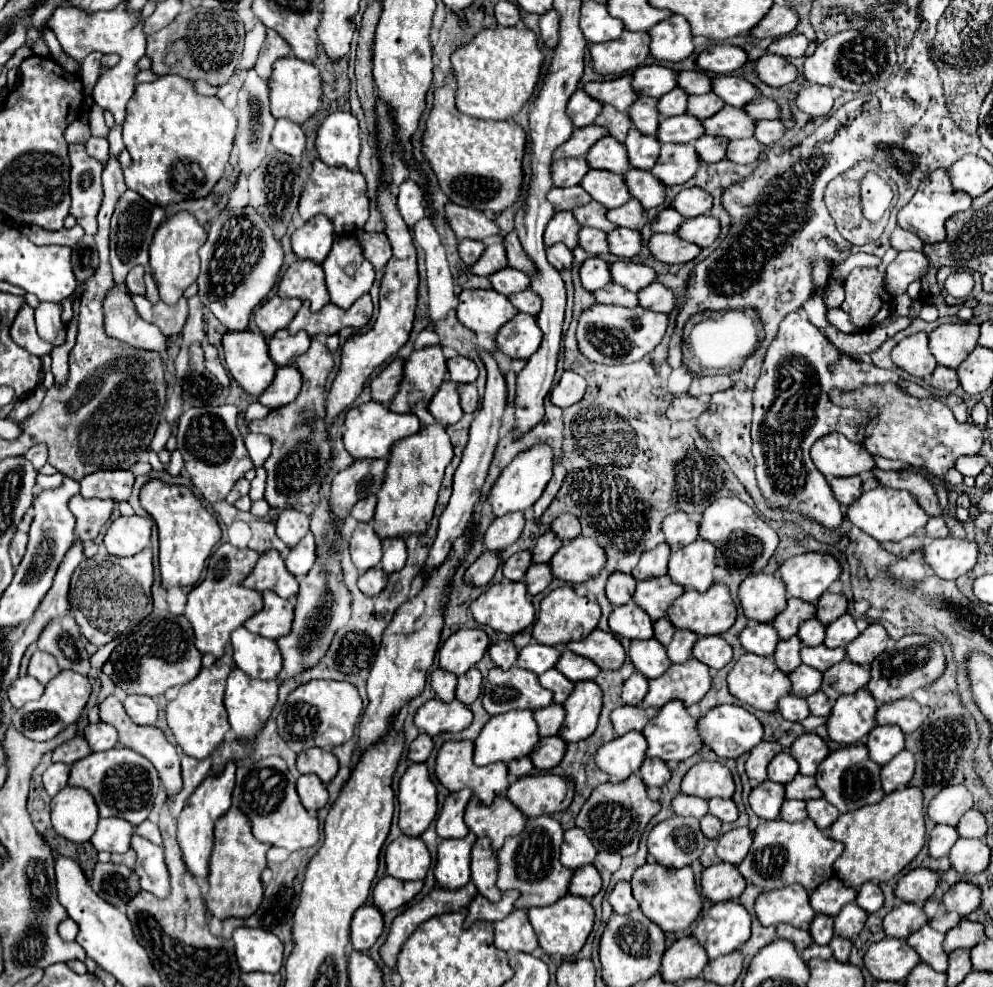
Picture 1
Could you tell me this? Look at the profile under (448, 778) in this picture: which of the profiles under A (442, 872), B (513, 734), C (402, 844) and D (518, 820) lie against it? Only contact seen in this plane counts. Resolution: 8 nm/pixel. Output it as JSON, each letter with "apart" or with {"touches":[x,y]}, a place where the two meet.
{"A":"apart","B":{"touches":[483,765]},"C":"apart","D":{"touches":[487,803]}}

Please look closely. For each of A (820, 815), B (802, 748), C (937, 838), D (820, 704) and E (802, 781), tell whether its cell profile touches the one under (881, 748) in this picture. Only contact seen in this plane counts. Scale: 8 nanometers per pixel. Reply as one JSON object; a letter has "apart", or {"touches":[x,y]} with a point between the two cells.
{"A":"apart","B":"apart","C":"apart","D":"apart","E":"apart"}

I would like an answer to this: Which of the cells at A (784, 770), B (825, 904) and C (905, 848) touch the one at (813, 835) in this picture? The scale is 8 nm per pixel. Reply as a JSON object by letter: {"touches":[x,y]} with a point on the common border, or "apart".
{"A":"apart","B":{"touches":[822,883]},"C":{"touches":[840,854]}}

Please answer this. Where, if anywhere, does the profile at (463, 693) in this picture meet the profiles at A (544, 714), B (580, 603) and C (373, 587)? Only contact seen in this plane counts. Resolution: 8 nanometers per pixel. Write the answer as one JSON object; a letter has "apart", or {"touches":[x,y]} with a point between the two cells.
{"A":"apart","B":"apart","C":"apart"}

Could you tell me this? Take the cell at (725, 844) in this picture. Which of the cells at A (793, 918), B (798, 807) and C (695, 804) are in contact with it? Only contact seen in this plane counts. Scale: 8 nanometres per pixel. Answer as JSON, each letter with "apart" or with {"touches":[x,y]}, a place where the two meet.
{"A":"apart","B":"apart","C":"apart"}

